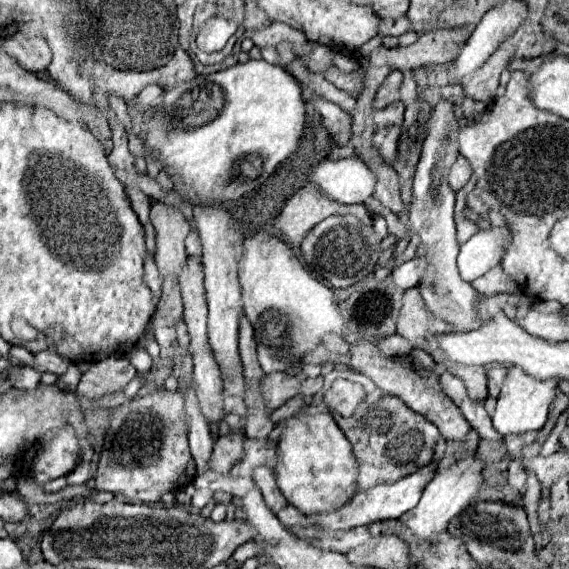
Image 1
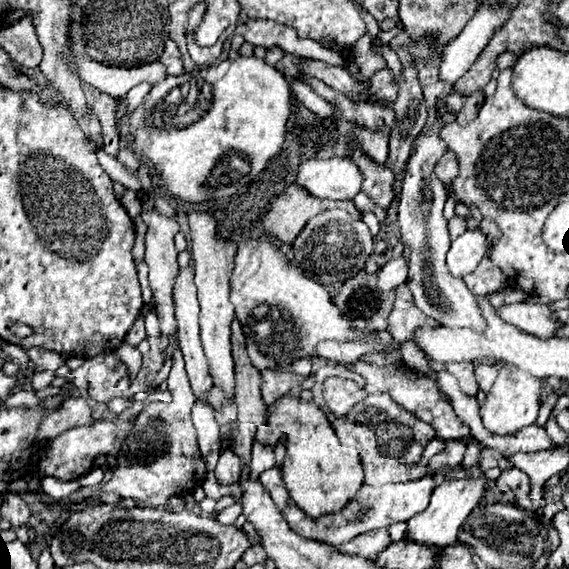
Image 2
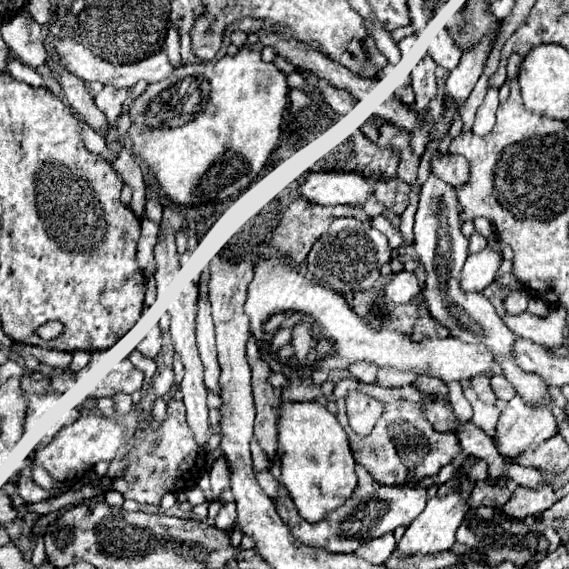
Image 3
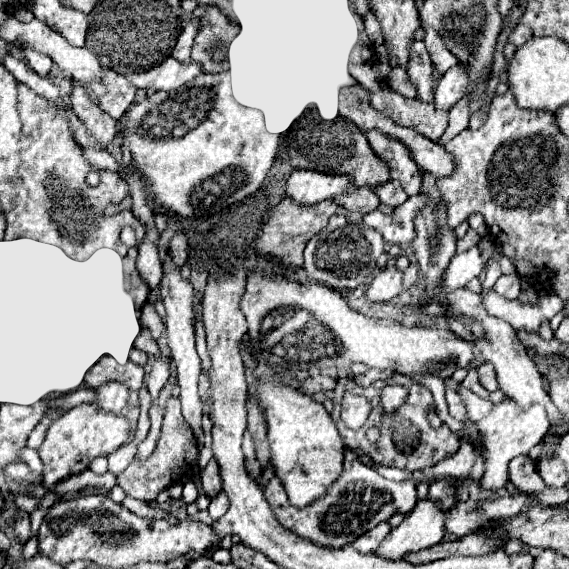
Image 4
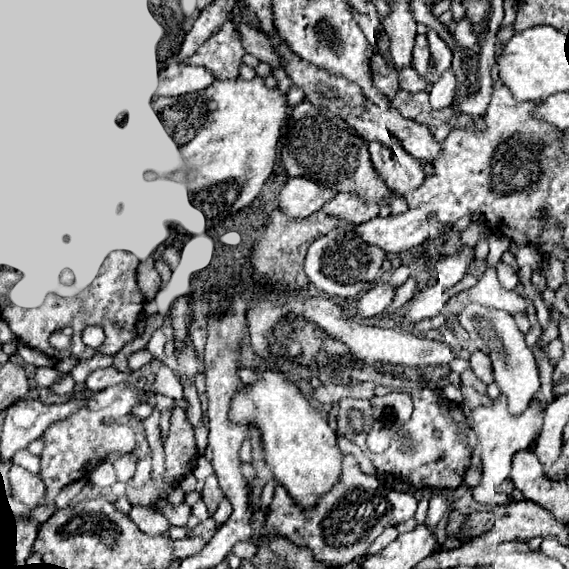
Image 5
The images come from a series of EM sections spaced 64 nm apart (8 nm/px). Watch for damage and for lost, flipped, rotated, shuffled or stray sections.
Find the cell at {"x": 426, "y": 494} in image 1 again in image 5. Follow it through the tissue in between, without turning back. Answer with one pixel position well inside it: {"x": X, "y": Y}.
{"x": 404, "y": 554}

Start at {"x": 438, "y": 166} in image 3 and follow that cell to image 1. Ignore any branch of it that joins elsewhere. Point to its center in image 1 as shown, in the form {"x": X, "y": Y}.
{"x": 461, "y": 171}

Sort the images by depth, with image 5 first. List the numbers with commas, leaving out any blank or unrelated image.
5, 4, 3, 2, 1

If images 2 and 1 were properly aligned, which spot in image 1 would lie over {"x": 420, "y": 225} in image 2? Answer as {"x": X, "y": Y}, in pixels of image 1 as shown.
{"x": 430, "y": 229}

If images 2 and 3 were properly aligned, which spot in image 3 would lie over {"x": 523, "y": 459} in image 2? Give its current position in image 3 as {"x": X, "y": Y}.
{"x": 539, "y": 469}

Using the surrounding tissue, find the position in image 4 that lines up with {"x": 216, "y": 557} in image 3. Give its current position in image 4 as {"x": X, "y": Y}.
{"x": 210, "y": 551}

